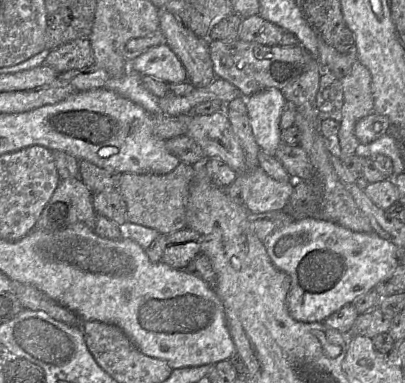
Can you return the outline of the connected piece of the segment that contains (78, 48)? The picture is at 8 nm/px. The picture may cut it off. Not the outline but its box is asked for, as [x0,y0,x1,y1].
[44,39,94,74]

